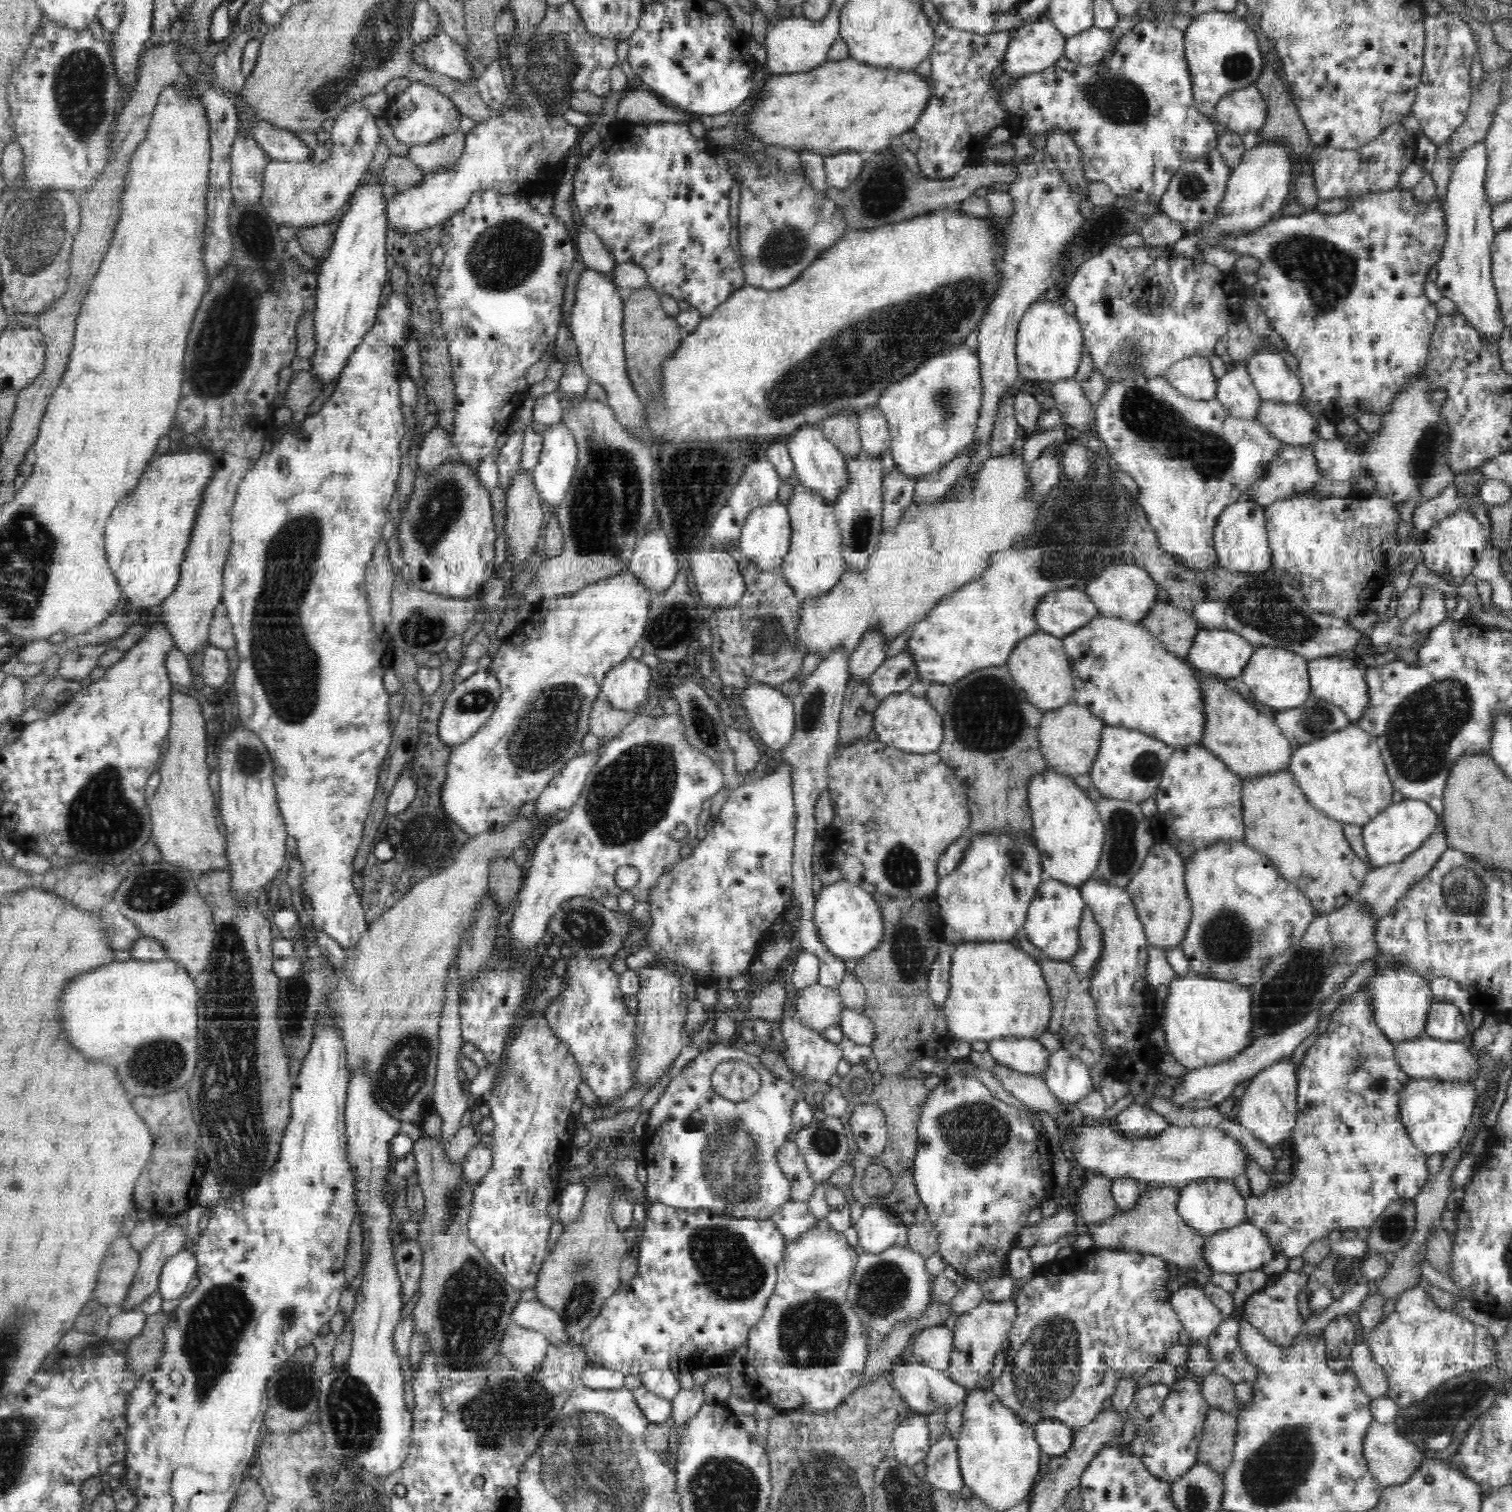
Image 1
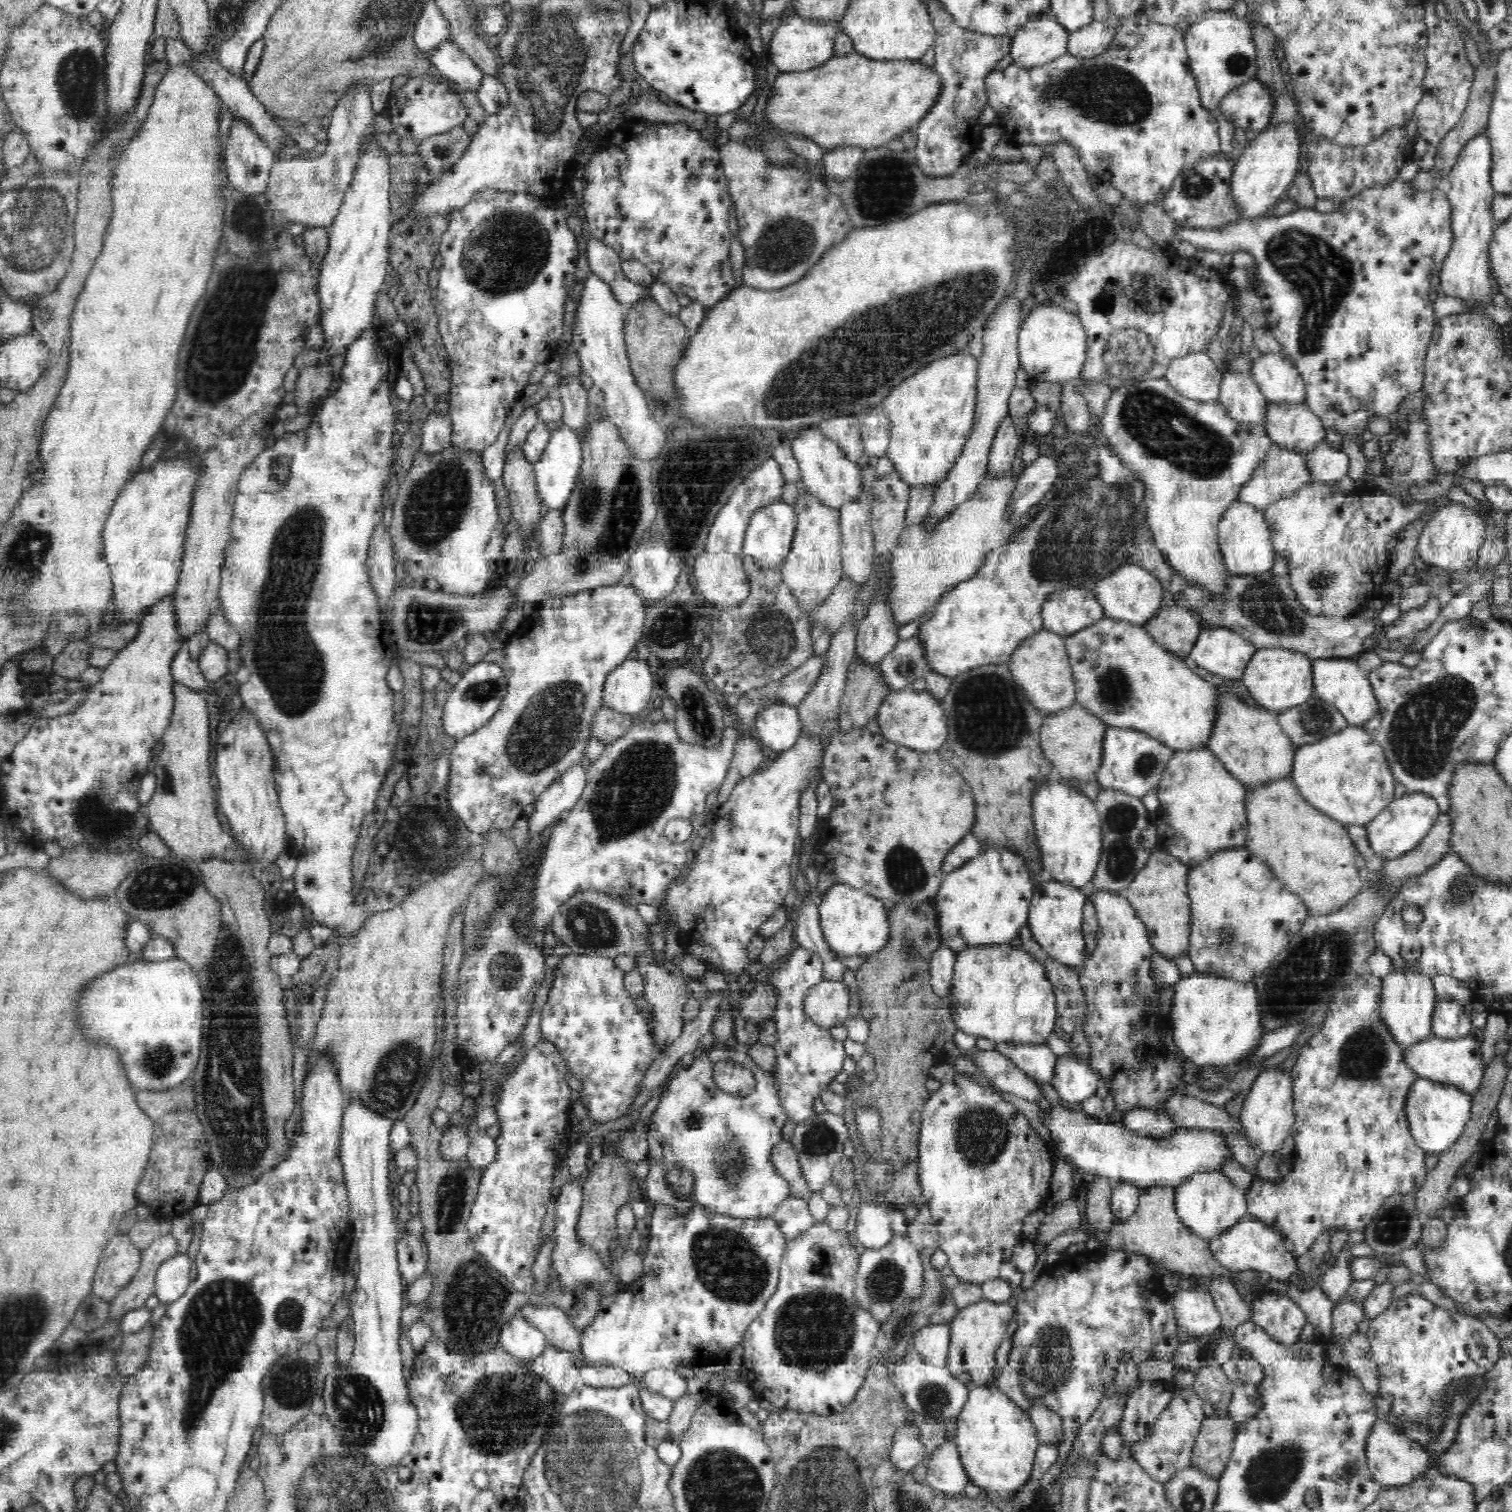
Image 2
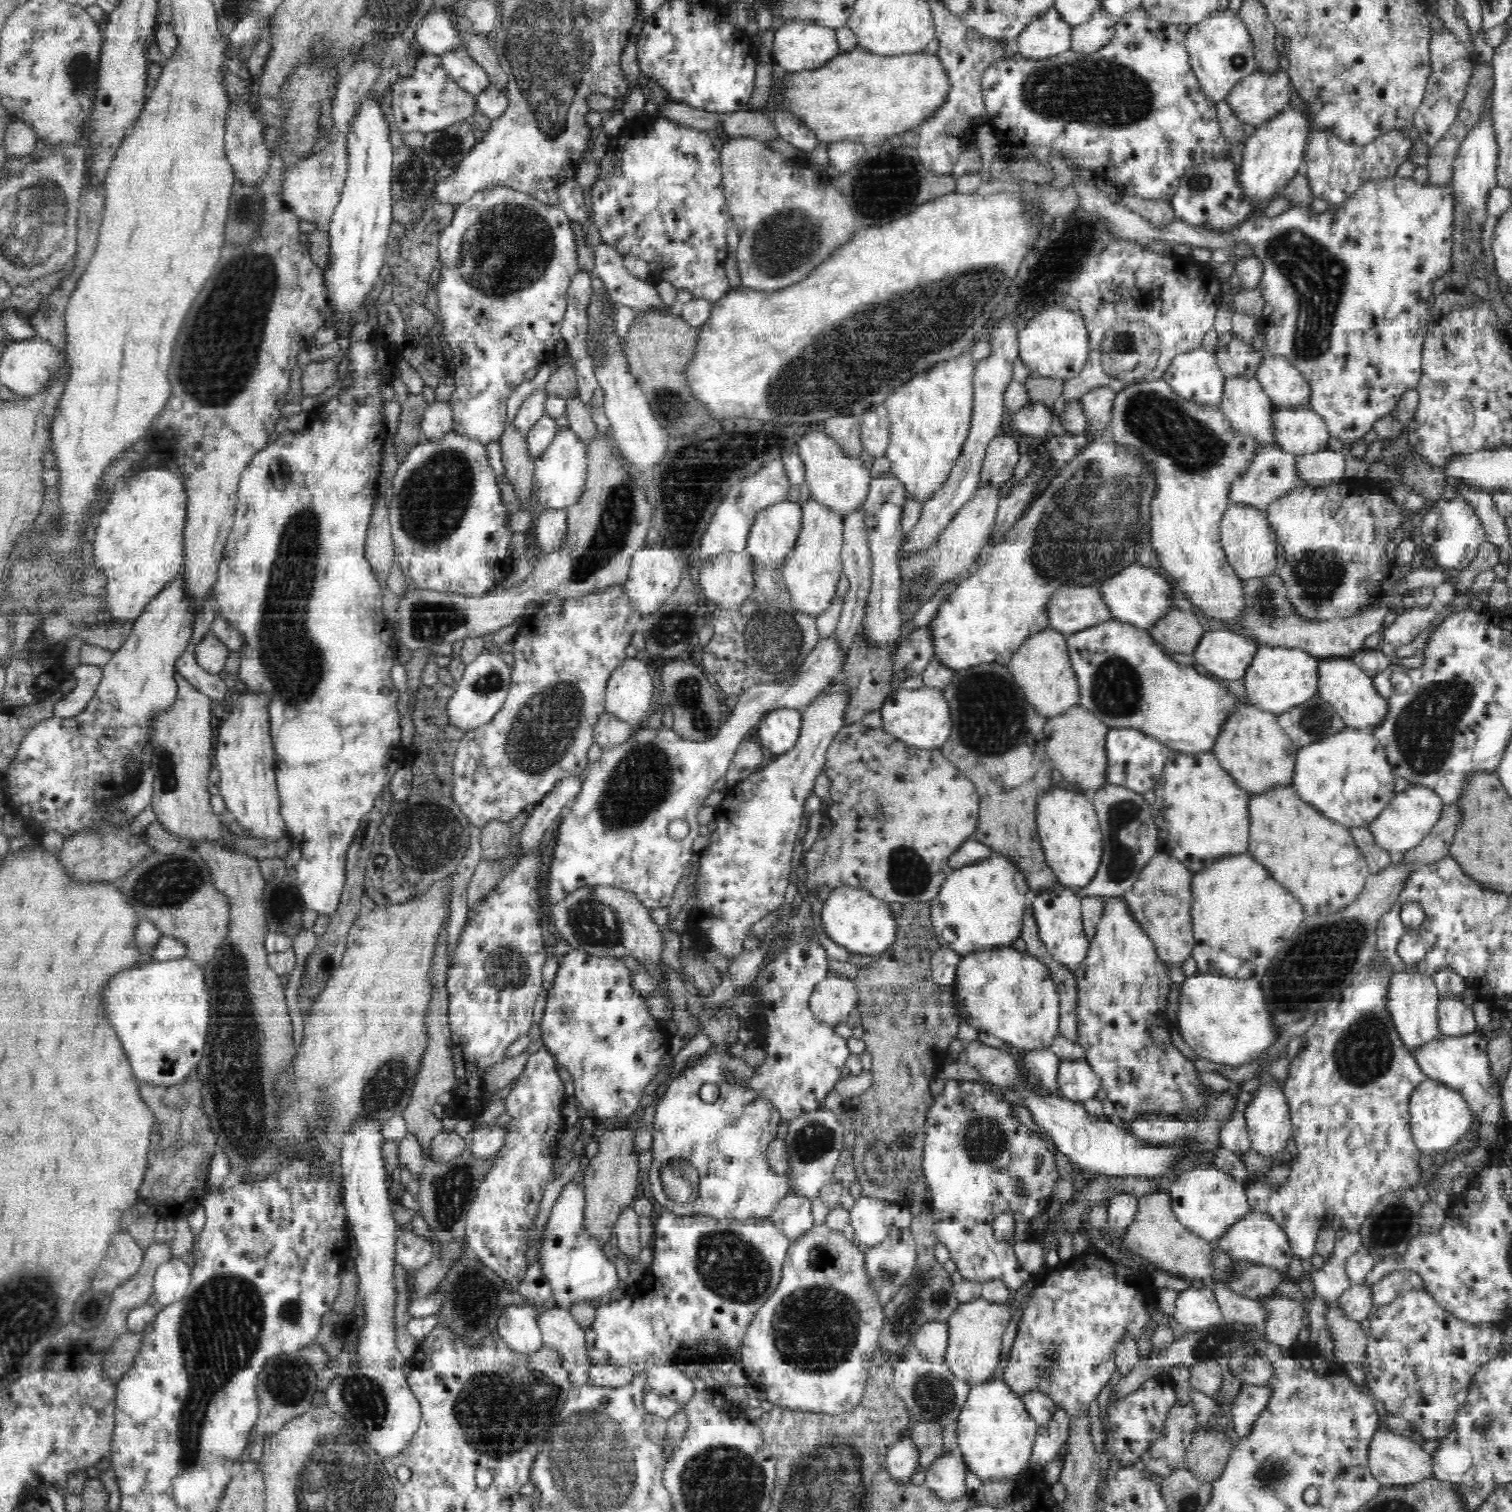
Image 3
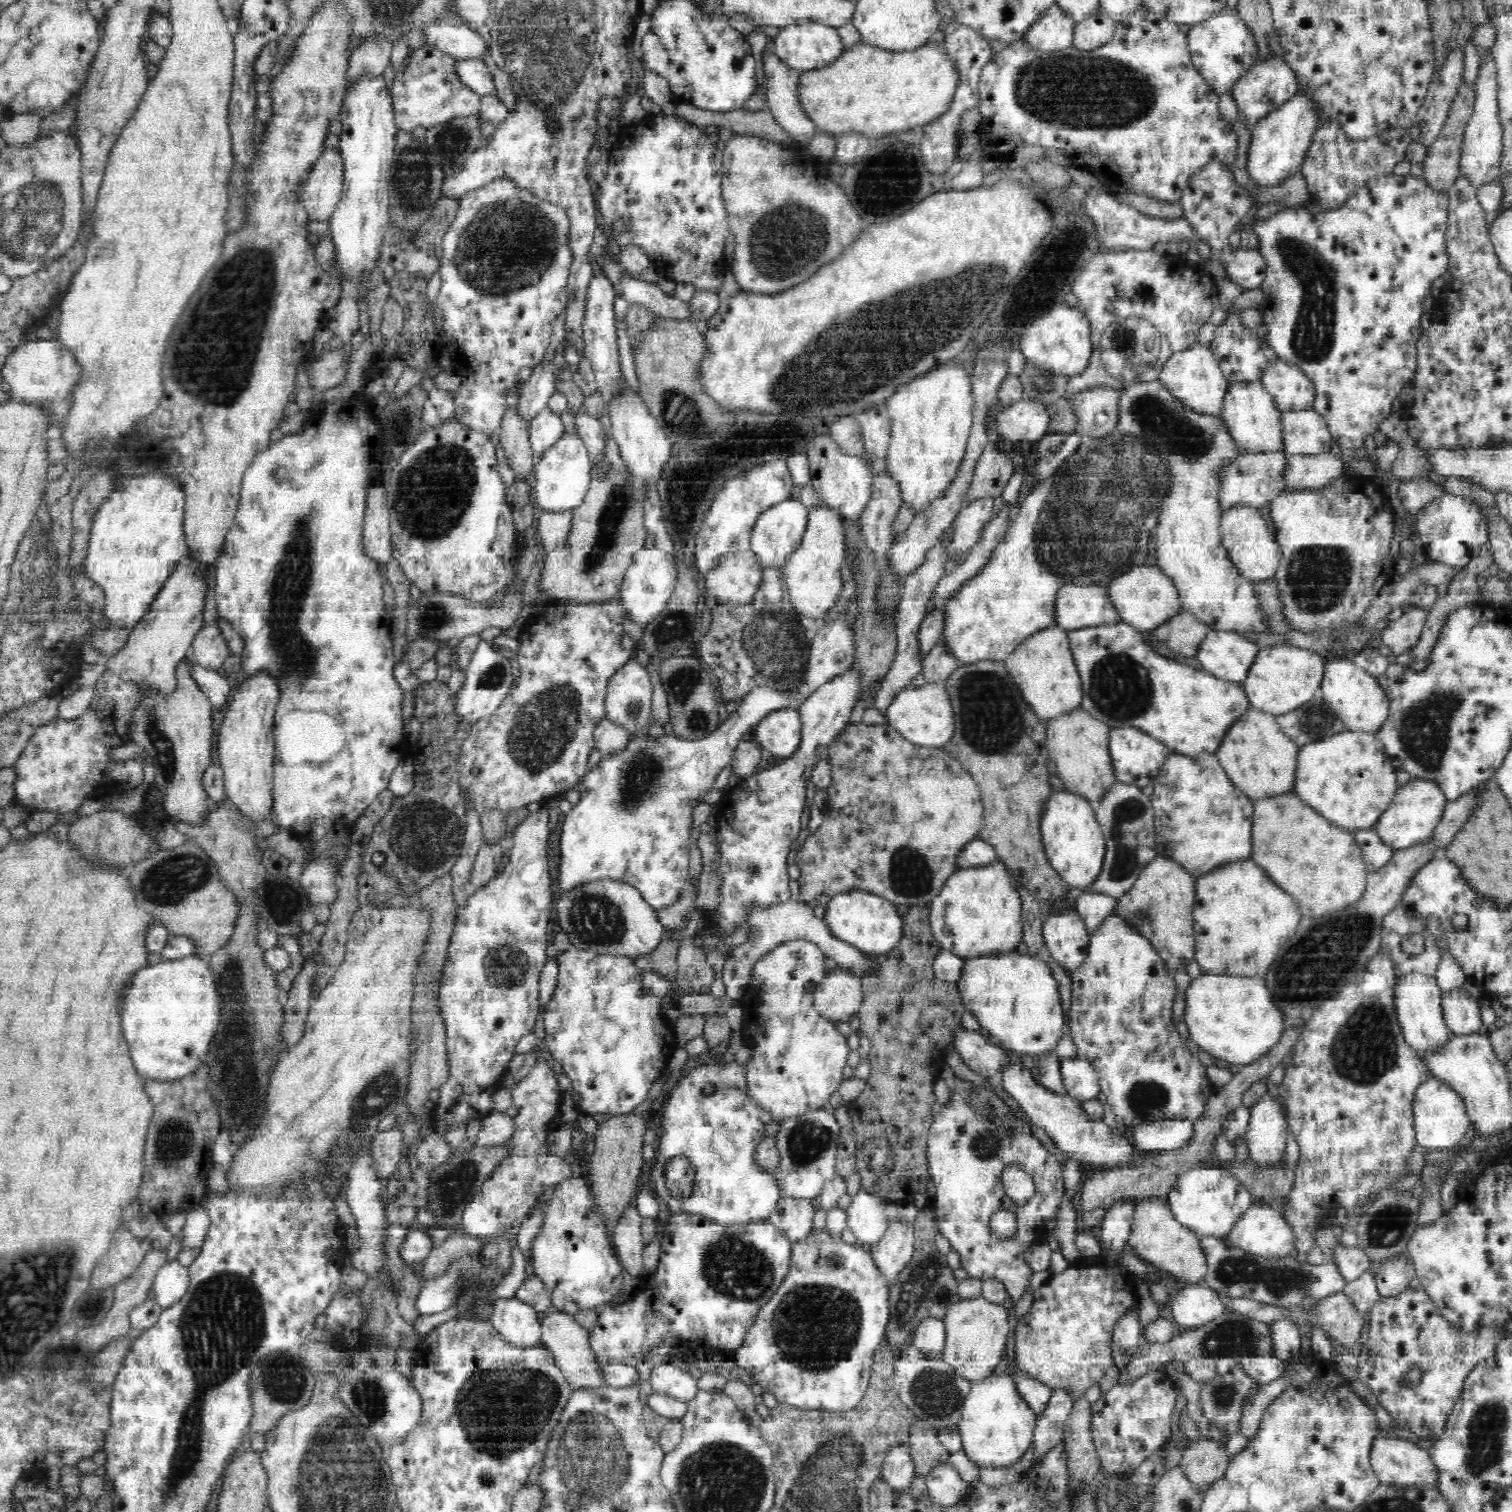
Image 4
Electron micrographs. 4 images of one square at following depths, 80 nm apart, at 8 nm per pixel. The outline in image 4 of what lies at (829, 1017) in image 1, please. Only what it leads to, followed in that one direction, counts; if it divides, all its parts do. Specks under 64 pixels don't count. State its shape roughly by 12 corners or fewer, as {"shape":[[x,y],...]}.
{"shape":[[835,969],[814,990],[814,1008],[834,1023],[858,1015],[865,993]]}

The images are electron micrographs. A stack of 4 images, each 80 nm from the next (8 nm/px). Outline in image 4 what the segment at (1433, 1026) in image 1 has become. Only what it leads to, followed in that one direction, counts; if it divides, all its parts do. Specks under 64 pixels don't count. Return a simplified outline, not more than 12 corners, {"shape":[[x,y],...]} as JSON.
{"shape":[[1462,987],[1441,998],[1445,1023],[1454,1035],[1484,1030],[1479,1001]]}

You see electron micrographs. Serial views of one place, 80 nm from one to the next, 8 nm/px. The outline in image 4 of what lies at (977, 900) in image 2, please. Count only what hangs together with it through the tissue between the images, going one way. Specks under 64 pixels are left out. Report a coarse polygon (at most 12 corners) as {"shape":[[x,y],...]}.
{"shape":[[1000,860],[958,868],[930,906],[933,938],[963,959],[1023,942]]}

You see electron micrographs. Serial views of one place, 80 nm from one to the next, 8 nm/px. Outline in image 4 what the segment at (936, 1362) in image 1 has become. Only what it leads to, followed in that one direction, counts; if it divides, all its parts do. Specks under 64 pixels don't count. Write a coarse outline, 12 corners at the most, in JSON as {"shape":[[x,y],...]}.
{"shape":[[926,1317],[912,1334],[925,1356],[943,1356],[946,1329],[942,1318]]}

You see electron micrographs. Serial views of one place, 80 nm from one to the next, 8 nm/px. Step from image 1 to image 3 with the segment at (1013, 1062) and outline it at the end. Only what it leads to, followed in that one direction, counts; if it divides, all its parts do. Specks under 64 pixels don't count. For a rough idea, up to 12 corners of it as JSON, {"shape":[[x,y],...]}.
{"shape":[[1049,1048],[1024,1052],[1022,1066],[1058,1094],[1062,1060]]}

